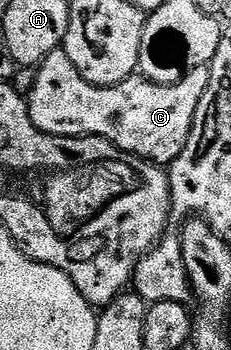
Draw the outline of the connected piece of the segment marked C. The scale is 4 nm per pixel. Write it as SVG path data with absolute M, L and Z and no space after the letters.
M60 50L49 54L37 65L34 73L35 85L27 100L27 109L37 126L50 136L99 136L110 144L116 144L120 152L150 160L152 164L169 166L185 150L185 142L191 133L191 127L197 114L197 106L211 81L210 67L189 70L179 84L158 84L148 80L142 74L136 74L119 84L90 84L69 62L66 52Z

